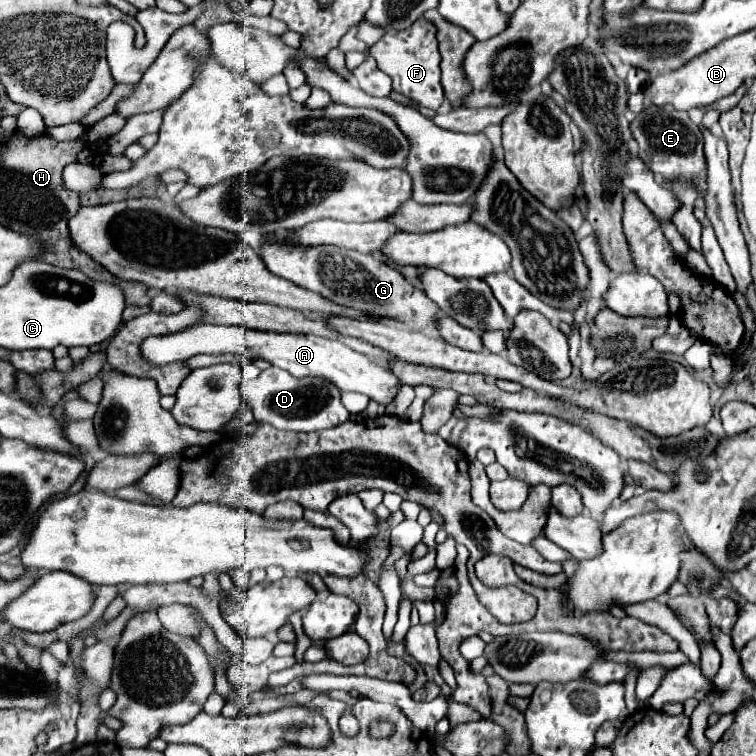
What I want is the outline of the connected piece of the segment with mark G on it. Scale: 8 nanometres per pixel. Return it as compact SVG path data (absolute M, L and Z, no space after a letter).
M262 243L260 255L274 275L288 279L304 289L316 291L334 303L380 317L398 319L410 331L436 327L436 303L430 303L422 289L408 283L400 271L376 255L364 255L342 247L286 247L286 243Z

